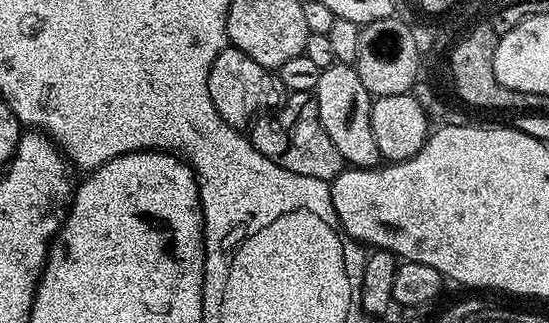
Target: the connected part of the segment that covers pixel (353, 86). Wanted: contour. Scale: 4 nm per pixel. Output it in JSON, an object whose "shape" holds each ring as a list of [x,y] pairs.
{"shape":[[[336,64],[319,72],[313,91],[321,128],[341,152],[348,167],[370,170],[380,165],[377,140],[373,140],[373,124],[369,124],[373,95],[361,84],[361,76],[351,64]]]}

